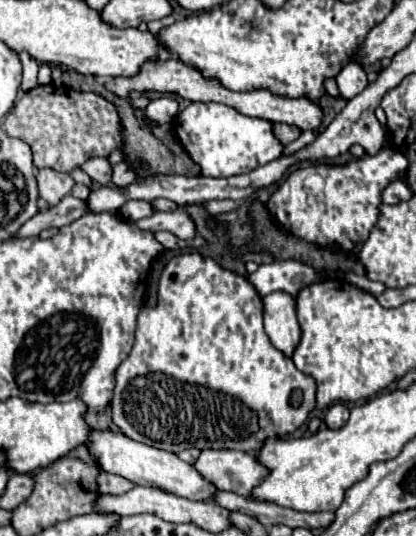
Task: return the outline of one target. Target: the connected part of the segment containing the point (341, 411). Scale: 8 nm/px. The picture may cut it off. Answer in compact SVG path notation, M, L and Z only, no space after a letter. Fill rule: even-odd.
M336 403L326 413L326 425L330 429L340 429L348 421L348 415L350 415L350 409L346 405L342 405L342 403Z

